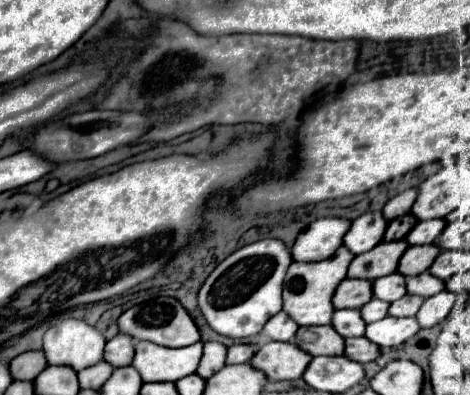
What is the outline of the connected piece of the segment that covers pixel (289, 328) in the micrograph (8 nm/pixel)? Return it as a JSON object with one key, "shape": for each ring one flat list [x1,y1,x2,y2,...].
{"shape":[[276,313,274,317,268,319,268,323,264,325,262,329,272,341,294,341,296,339,296,331,298,331,298,325,284,313]]}

